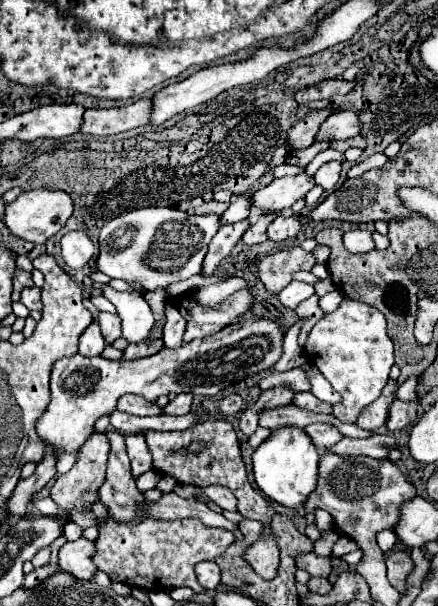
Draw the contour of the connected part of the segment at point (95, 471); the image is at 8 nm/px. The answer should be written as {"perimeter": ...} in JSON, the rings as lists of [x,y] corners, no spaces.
{"perimeter":[[[92,434],[86,444],[78,450],[78,460],[70,472],[56,478],[52,486],[52,500],[64,510],[70,512],[76,506],[76,498],[84,492],[98,492],[106,478],[110,444],[100,442],[100,434]]]}

